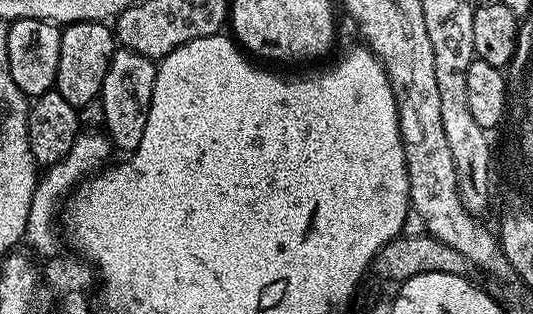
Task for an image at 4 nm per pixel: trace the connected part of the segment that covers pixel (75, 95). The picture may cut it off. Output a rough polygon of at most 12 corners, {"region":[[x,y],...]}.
{"region":[[105,23],[67,24],[53,87],[74,108],[102,95],[116,51]]}

